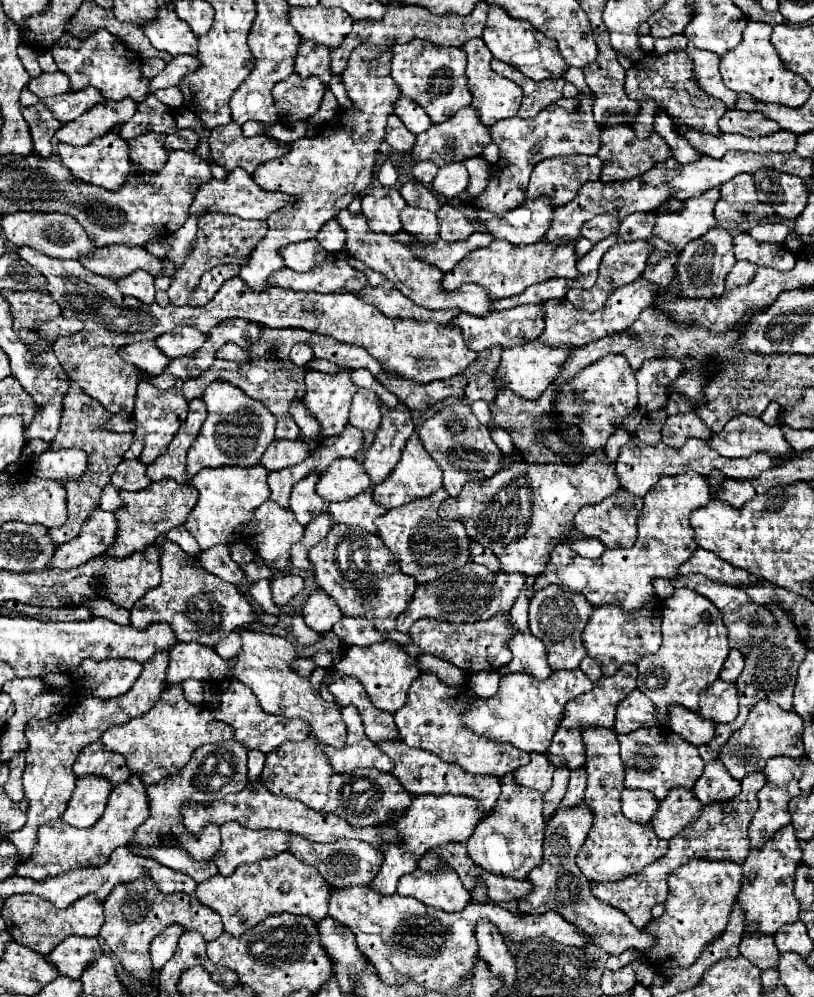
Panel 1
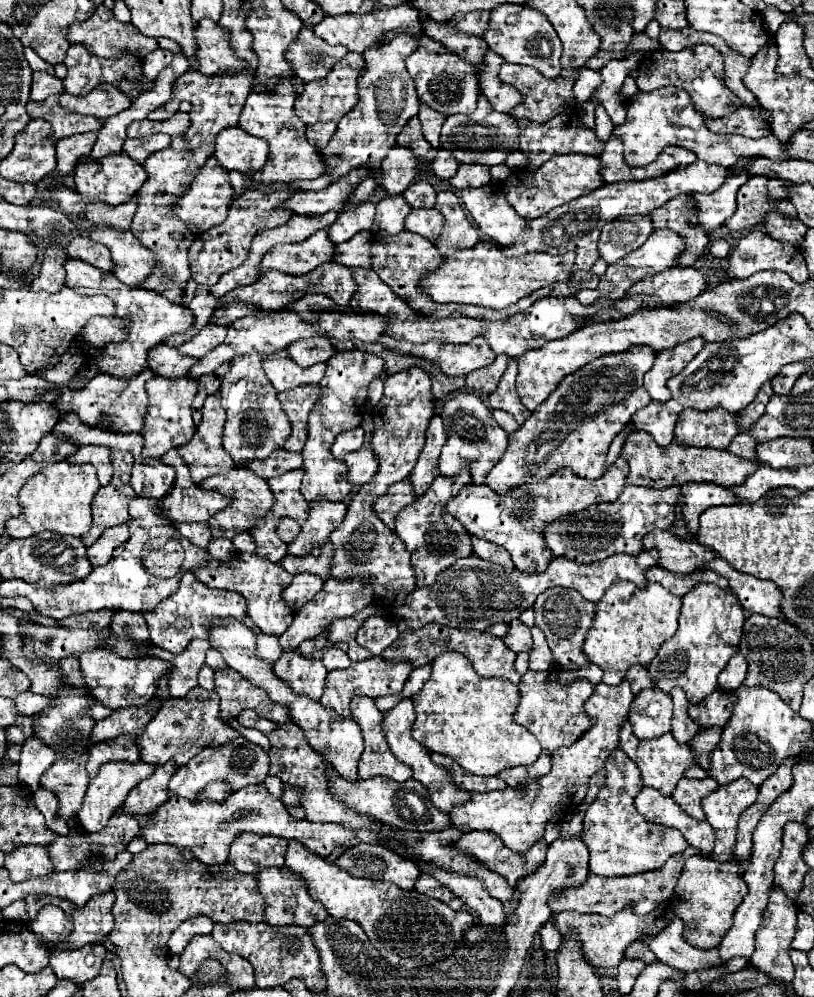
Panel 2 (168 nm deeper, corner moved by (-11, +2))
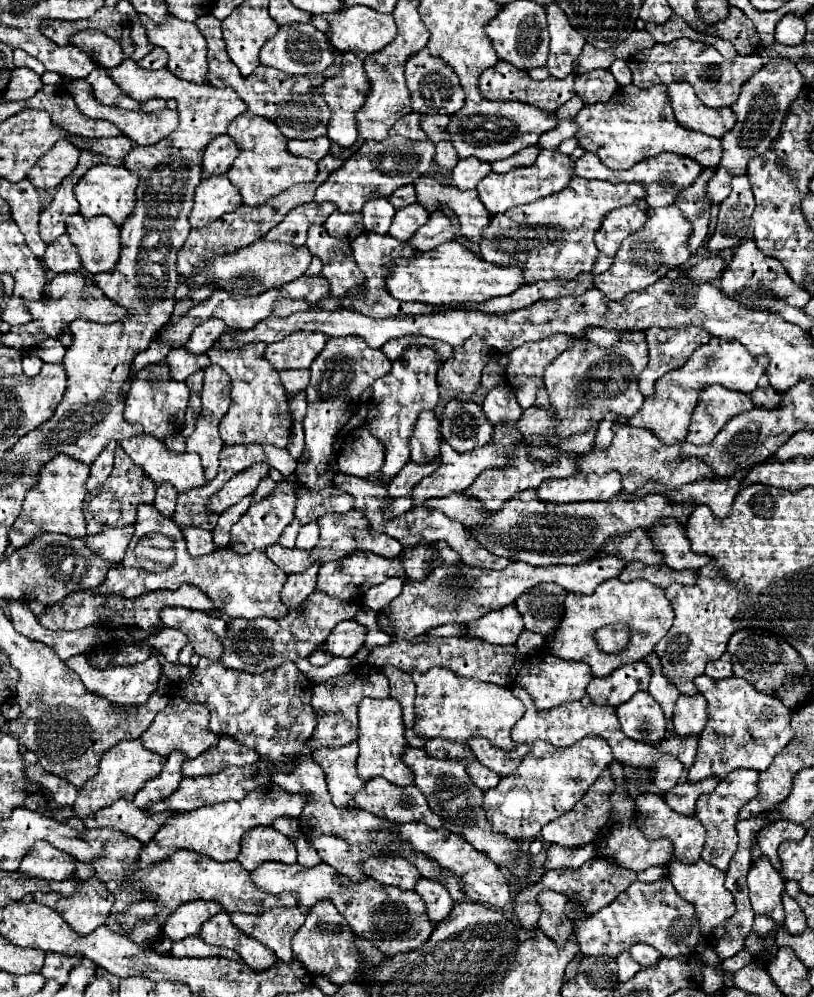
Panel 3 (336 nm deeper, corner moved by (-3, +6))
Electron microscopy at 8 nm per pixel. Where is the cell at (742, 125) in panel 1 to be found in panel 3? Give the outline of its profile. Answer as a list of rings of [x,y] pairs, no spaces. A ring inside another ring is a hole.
[[[684,82],[670,84],[668,94],[676,120],[690,130],[722,138],[736,126],[736,114],[732,112],[732,108],[712,110],[704,106],[694,94],[694,90]]]

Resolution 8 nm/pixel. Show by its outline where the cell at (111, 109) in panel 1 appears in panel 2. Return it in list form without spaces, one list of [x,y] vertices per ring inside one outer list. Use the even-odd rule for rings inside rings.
[[[96,132],[76,134],[76,136],[68,136],[68,138],[60,140],[56,144],[58,164],[56,164],[54,174],[70,174],[82,158],[90,156],[94,142],[96,142]]]

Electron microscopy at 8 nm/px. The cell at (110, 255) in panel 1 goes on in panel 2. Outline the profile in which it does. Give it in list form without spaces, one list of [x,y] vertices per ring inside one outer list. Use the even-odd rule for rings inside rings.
[[[76,236],[68,242],[66,246],[68,256],[74,260],[84,260],[86,264],[92,264],[104,272],[112,272],[112,258],[108,248],[104,248],[102,244],[96,244],[94,240],[90,240],[88,236]]]

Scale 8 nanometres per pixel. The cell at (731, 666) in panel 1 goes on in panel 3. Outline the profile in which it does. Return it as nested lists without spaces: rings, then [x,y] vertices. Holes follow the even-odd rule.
[[[724,654],[722,658],[710,662],[708,668],[706,668],[706,674],[708,674],[710,678],[716,678],[716,680],[718,680],[718,678],[728,678],[728,676],[732,676],[732,660],[730,660],[730,656]]]

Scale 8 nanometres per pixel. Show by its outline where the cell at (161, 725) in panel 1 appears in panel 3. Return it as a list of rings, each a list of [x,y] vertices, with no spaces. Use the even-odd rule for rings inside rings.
[[[182,696],[170,698],[168,706],[162,712],[156,714],[154,722],[150,724],[150,728],[140,736],[140,742],[142,742],[144,748],[148,748],[148,750],[152,750],[152,752],[156,752],[160,756],[168,756],[174,750],[182,752],[186,758],[200,756],[212,744],[216,744],[216,736],[208,728],[208,706],[206,704],[188,702]]]

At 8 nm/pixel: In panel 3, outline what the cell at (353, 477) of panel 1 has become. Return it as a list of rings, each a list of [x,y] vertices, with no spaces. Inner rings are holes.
[[[364,426],[352,430],[338,452],[338,470],[350,476],[368,478],[378,472],[382,464],[384,448]]]

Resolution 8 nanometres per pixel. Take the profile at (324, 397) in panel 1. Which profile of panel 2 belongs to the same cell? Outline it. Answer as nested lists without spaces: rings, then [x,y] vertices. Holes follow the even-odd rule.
[[[352,348],[344,352],[336,352],[328,364],[326,374],[320,380],[320,398],[314,404],[310,418],[308,418],[308,440],[304,444],[302,456],[304,456],[304,480],[300,492],[308,502],[316,498],[328,498],[328,500],[344,500],[354,492],[354,486],[348,484],[348,466],[340,460],[336,460],[330,452],[336,436],[340,432],[348,432],[352,428],[358,428],[362,422],[362,406],[366,402],[368,386],[374,378],[380,378],[384,374],[384,360],[380,356]]]

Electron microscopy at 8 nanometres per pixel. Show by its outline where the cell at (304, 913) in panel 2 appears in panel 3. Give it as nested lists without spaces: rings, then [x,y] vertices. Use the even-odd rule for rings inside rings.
[[[280,906],[252,916],[234,912],[230,918],[242,932],[246,932],[248,936],[260,940],[270,950],[274,950],[282,962],[290,962],[294,958],[290,940],[294,932],[304,924],[306,914],[298,906],[292,908]]]

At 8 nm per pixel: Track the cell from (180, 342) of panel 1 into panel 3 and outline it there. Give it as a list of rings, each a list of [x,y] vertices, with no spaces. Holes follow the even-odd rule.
[[[216,318],[206,320],[204,324],[194,328],[194,332],[192,332],[192,336],[190,336],[190,340],[186,342],[184,348],[190,350],[190,352],[204,354],[224,334],[224,330],[226,330],[226,324],[222,320],[216,320]]]

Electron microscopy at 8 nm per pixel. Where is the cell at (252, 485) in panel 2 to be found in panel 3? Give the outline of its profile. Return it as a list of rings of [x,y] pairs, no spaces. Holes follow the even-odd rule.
[[[132,436],[122,442],[122,448],[154,482],[170,482],[178,492],[188,492],[192,488],[200,488],[206,484],[200,456],[196,454],[188,454],[188,452],[172,454],[164,444],[160,444],[158,440],[152,440],[152,436]]]

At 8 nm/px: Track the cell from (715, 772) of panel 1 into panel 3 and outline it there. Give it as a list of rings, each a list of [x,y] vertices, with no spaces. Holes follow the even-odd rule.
[[[736,770],[730,772],[724,780],[720,780],[720,784],[716,786],[714,792],[710,794],[702,794],[696,802],[696,818],[700,818],[700,822],[704,824],[708,838],[702,850],[702,860],[706,860],[708,864],[726,870],[730,858],[736,852],[738,846],[738,836],[736,836],[736,816],[740,812],[740,808],[750,802],[756,792],[758,792],[758,772],[756,770]]]

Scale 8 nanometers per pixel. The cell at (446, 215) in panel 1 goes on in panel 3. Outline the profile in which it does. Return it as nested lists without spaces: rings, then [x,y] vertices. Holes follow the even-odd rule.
[[[434,210],[430,214],[428,224],[424,224],[424,228],[420,228],[412,236],[410,244],[420,252],[428,252],[428,250],[438,248],[444,242],[454,240],[454,236],[456,236],[456,230],[454,230],[450,218],[442,210]]]

